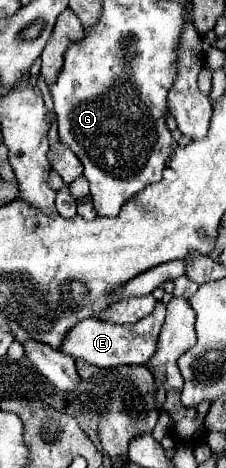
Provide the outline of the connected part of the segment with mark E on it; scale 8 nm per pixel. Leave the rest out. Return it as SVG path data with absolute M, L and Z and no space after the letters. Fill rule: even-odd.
M157 303L155 311L135 325L115 325L99 319L83 319L63 337L63 351L73 359L83 359L97 367L117 367L117 365L147 365L149 357L157 349L157 337L165 319L165 305Z

